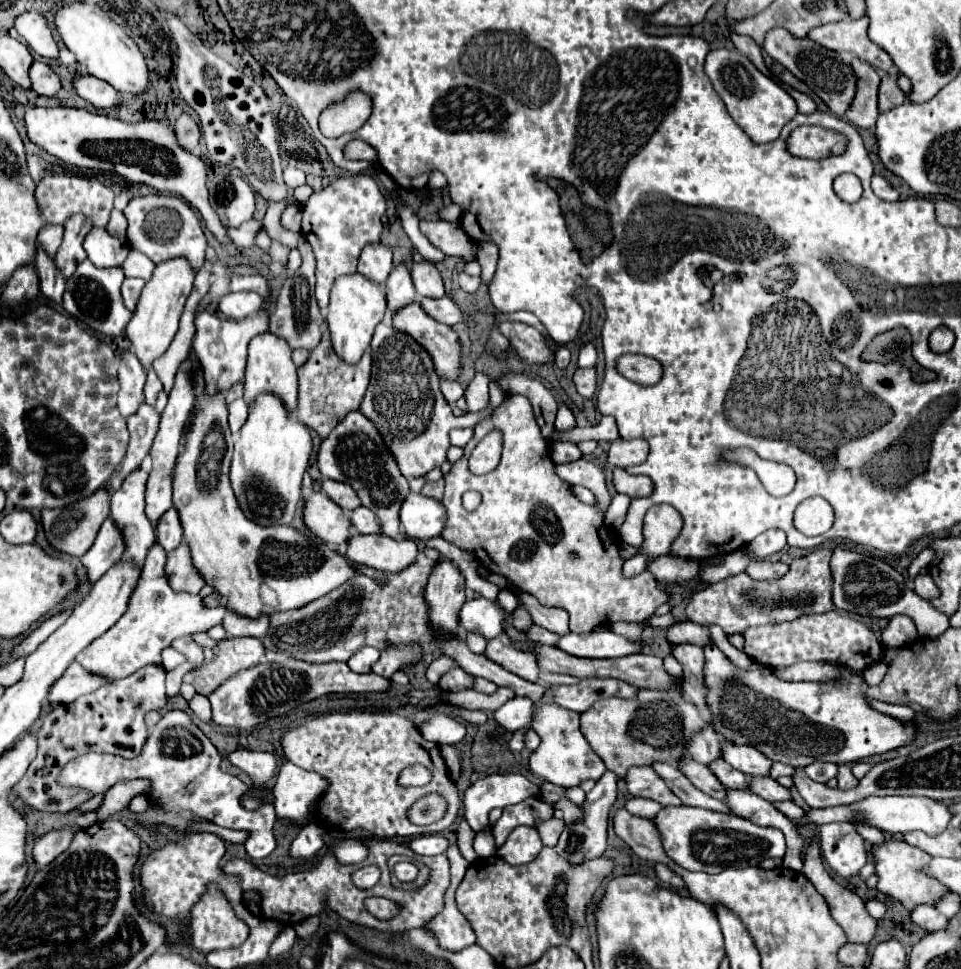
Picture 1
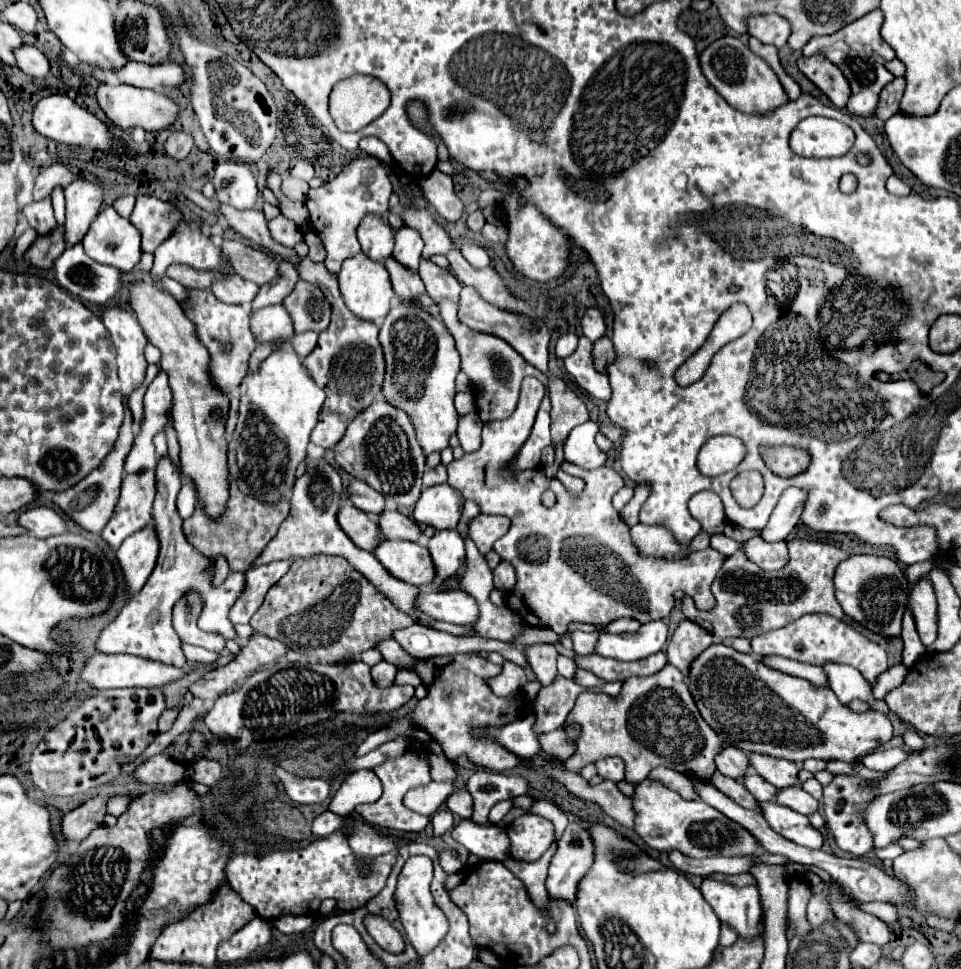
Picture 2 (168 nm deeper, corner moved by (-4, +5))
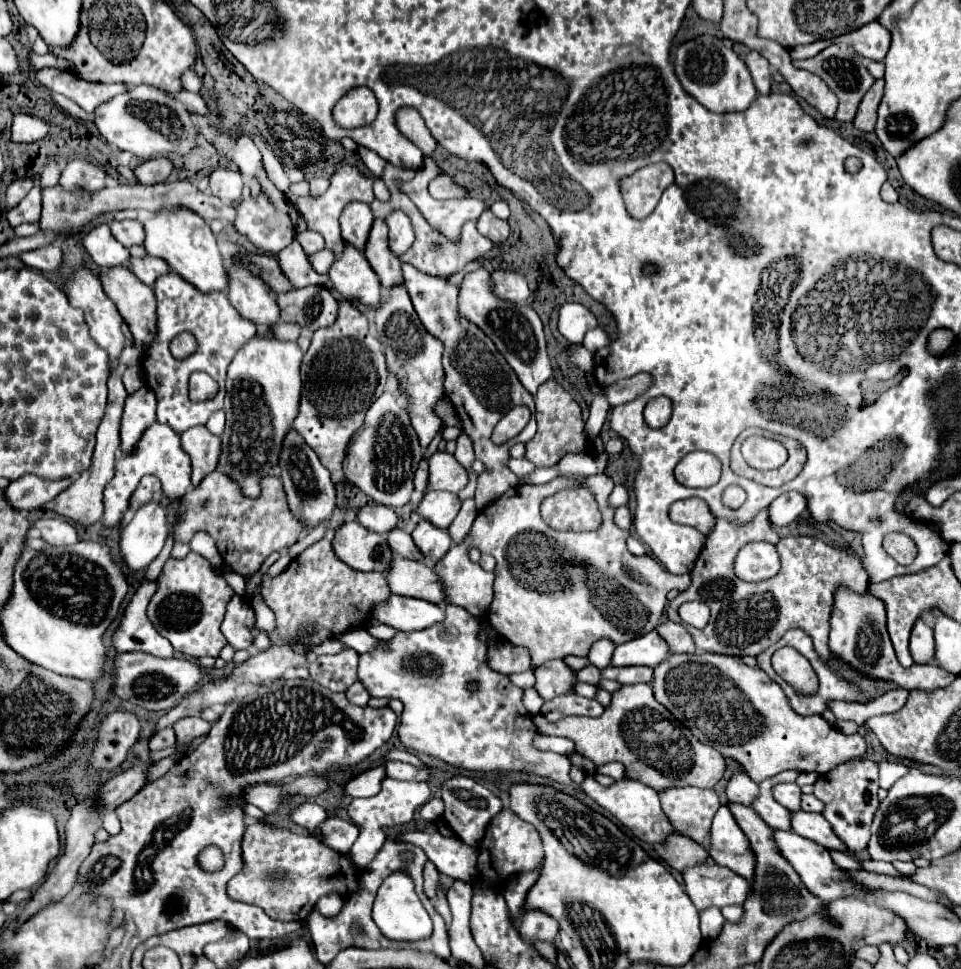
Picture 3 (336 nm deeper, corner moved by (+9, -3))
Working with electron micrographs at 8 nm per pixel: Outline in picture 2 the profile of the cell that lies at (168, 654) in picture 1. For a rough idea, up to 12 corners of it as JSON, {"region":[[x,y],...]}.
{"region":[[183,644],[189,662],[213,662],[219,654]]}

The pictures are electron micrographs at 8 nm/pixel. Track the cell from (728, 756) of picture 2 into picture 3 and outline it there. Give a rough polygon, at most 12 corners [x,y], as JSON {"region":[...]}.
{"region":[[734,772],[726,786],[730,802],[752,806],[758,784]]}

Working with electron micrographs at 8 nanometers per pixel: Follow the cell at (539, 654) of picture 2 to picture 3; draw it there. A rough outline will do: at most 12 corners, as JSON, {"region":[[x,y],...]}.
{"region":[[564,660],[534,670],[544,700],[574,690],[574,670]]}

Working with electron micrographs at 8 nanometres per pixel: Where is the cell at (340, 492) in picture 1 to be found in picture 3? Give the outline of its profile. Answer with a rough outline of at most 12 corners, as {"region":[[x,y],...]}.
{"region":[[368,504],[358,520],[372,532],[388,534],[398,526],[390,506]]}

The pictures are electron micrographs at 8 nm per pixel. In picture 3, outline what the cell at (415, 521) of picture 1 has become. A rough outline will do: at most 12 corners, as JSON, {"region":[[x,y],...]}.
{"region":[[428,492],[416,512],[448,528],[460,510],[452,492]]}

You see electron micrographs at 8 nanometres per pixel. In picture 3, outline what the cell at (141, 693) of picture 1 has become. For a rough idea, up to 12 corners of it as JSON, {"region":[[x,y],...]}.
{"region":[[132,712],[110,714],[90,756],[96,770],[122,764],[140,724]]}

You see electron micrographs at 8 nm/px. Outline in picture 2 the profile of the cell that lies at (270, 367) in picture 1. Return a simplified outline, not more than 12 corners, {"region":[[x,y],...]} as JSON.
{"region":[[283,304],[251,314],[257,344],[281,350],[293,338]]}

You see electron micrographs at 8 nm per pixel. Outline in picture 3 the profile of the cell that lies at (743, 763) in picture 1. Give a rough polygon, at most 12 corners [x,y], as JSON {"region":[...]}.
{"region":[[798,784],[774,786],[774,798],[798,812],[800,788]]}

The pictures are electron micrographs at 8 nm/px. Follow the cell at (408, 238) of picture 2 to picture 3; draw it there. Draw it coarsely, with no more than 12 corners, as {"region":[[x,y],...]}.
{"region":[[394,210],[386,216],[390,250],[402,256],[414,242],[410,218]]}

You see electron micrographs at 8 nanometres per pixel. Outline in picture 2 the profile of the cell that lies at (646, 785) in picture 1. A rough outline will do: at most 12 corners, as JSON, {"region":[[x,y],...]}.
{"region":[[657,766],[649,780],[665,784],[685,800],[697,798],[693,780],[671,768]]}

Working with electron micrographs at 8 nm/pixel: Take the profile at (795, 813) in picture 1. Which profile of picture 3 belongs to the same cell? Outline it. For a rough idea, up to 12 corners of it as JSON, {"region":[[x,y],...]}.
{"region":[[828,850],[832,859],[847,870],[862,870],[851,854]]}

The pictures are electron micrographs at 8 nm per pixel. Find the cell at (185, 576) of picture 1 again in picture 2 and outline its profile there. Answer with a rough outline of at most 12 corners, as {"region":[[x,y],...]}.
{"region":[[233,484],[223,518],[197,506],[183,534],[205,558],[245,572],[289,514]]}

